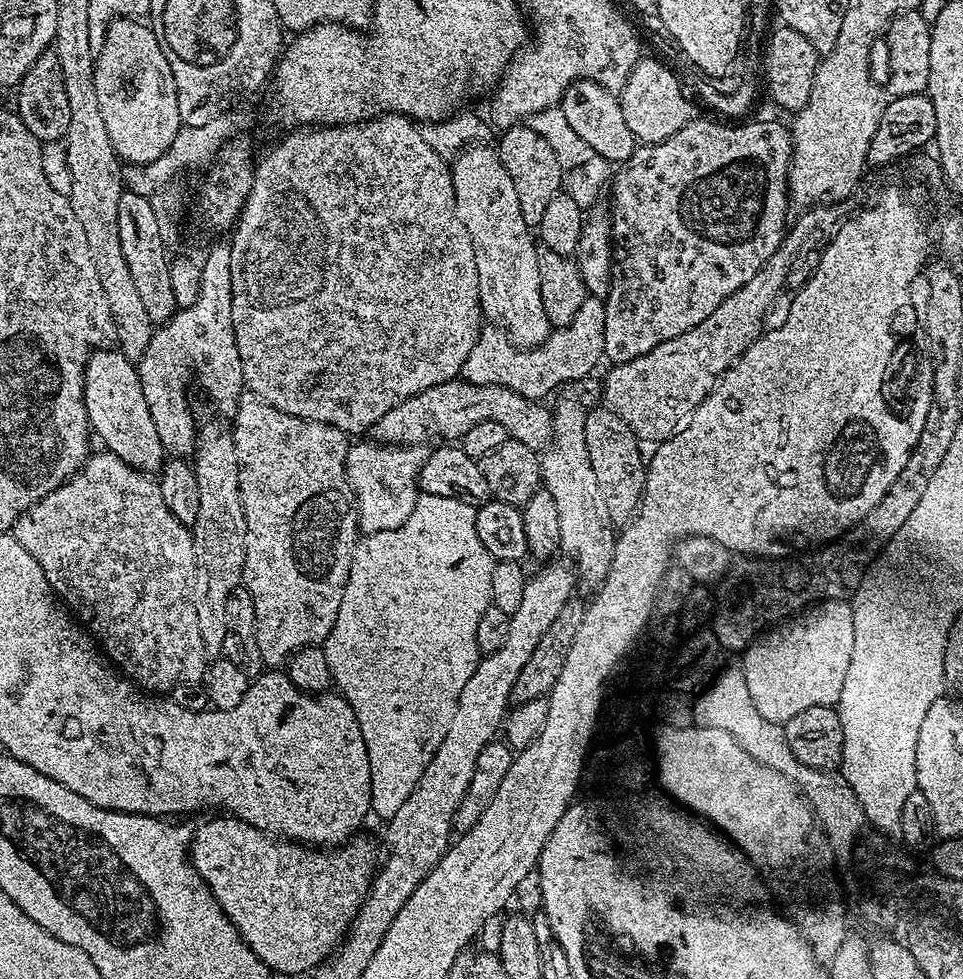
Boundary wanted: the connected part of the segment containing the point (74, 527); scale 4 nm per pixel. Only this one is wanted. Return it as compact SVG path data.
M107 450L89 455L79 472L17 518L14 535L24 552L38 562L49 589L69 609L73 608L71 611L89 633L95 636L96 632L103 655L129 681L149 693L168 694L174 686L198 684L205 679L204 643L202 634L198 634L198 614L194 614L192 601L192 534L189 525L178 522L166 510L159 483L149 473L131 468Z

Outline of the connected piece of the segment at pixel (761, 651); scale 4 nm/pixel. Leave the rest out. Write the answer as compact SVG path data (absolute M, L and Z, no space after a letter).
M847 599L821 600L799 614L769 627L743 649L742 667L746 674L746 687L758 714L774 726L783 726L790 718L810 710L814 706L827 708L839 705L842 685L846 682L846 670L850 670L850 657L854 655L854 614Z

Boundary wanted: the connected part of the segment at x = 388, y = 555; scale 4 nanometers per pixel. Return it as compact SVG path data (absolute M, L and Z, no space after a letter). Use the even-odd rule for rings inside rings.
M417 495L414 510L410 514L410 518L406 518L406 522L402 522L402 526L398 526L394 530L369 532L361 535L356 541L356 549L352 555L352 565L350 566L350 578L346 578L346 590L342 590L342 606L338 606L338 618L334 618L334 626L330 630L328 637L324 640L322 647L326 654L326 662L330 662L330 674L332 675L332 683L335 691L344 697L345 704L351 706L354 718L358 718L360 737L362 738L362 742L366 742L370 808L373 813L377 812L381 818L398 814L398 809L402 807L402 802L406 802L406 798L410 798L410 790L414 790L414 786L418 786L418 778L422 778L422 770L428 765L429 756L432 755L436 743L442 738L442 734L446 730L446 726L450 722L454 710L458 706L458 698L462 694L462 686L466 686L466 682L470 682L470 674L474 674L474 670L478 666L482 653L478 643L475 641L475 635L477 633L478 620L481 618L482 612L492 603L492 599L490 598L490 570L492 569L493 563L492 555L488 553L486 546L482 546L482 538L478 538L478 534L476 533L476 508L466 502L462 502L458 498L438 498L437 496Z

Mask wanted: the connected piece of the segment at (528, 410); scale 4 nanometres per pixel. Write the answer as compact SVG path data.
M457 378L430 386L430 390L422 390L416 396L398 402L394 410L386 410L386 414L372 424L370 436L377 444L423 445L431 436L444 436L440 438L456 442L466 430L470 430L470 426L493 420L506 426L509 437L522 442L522 446L543 450L552 438L552 413L544 406L541 401L516 394L506 386L471 384Z

